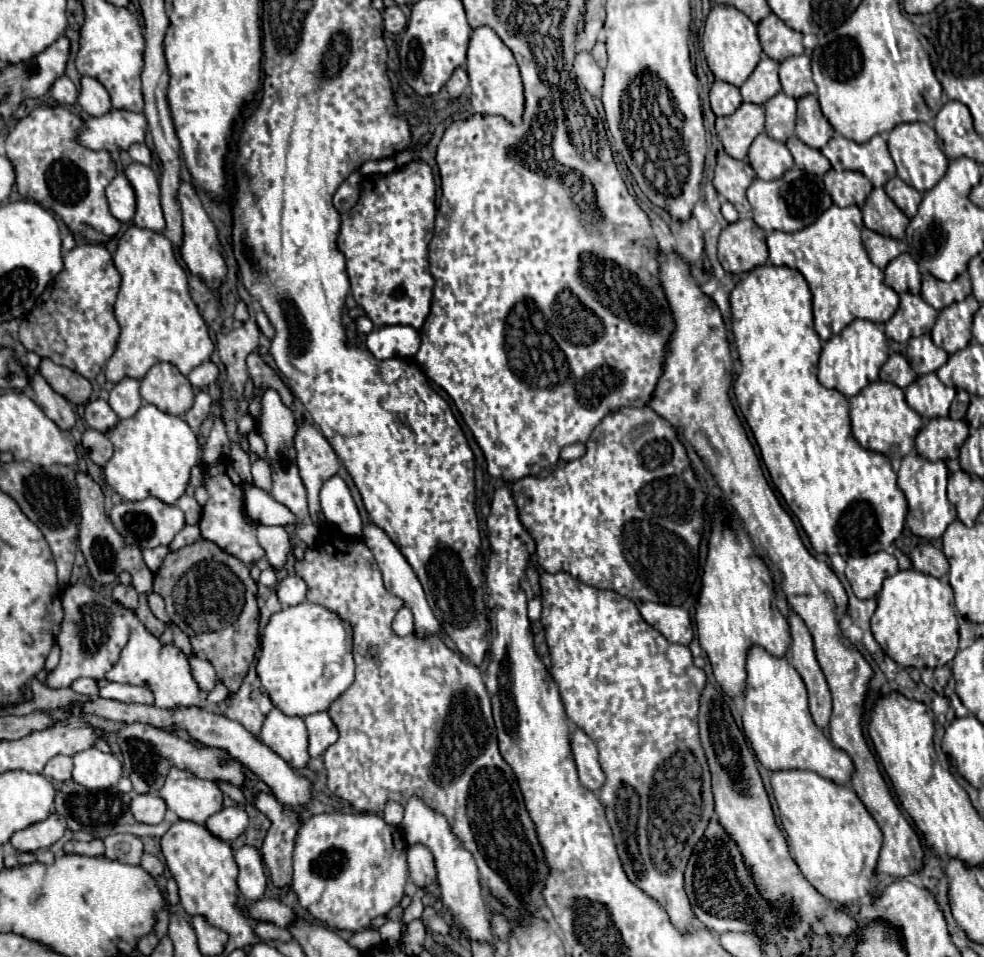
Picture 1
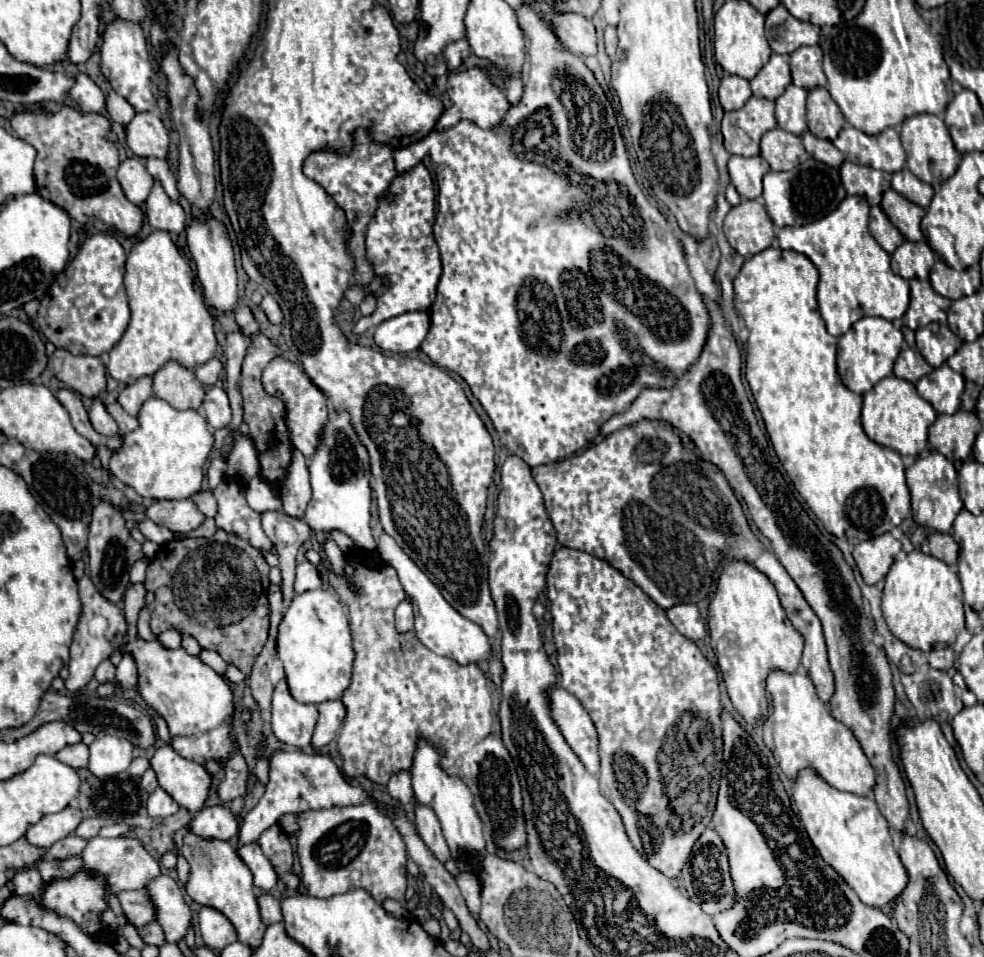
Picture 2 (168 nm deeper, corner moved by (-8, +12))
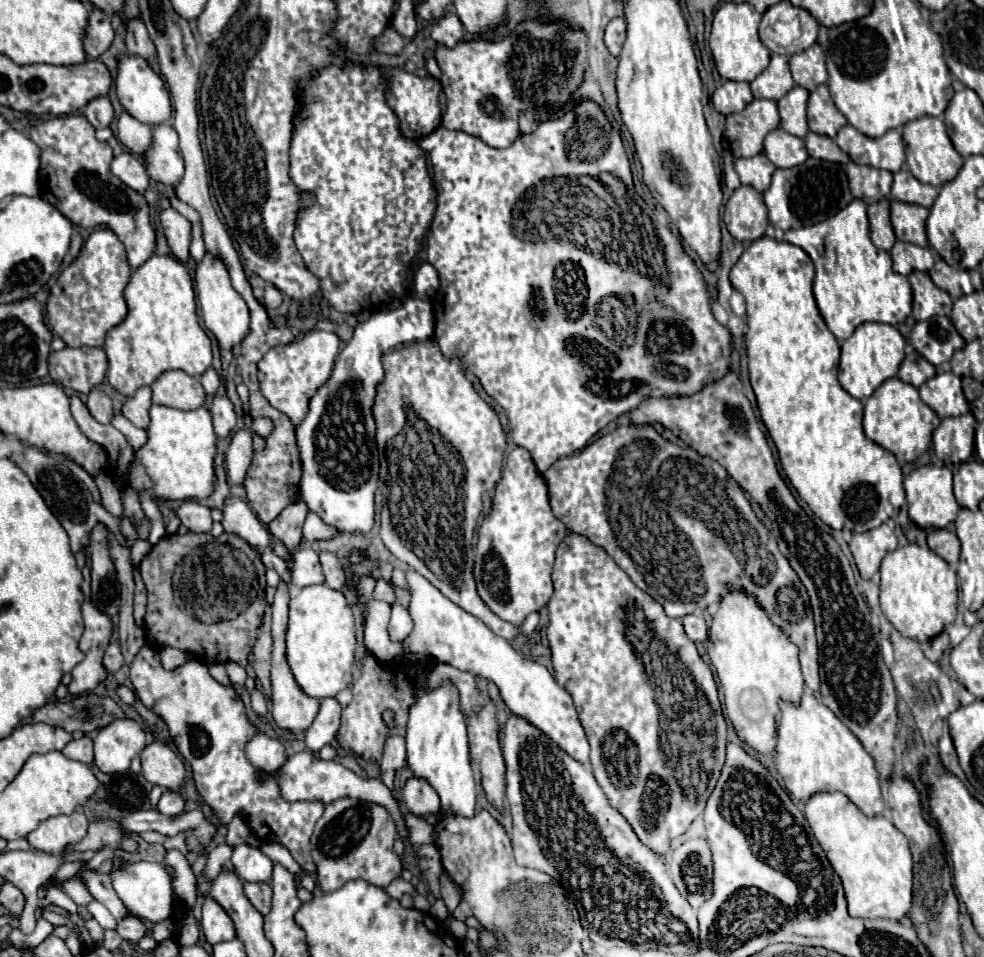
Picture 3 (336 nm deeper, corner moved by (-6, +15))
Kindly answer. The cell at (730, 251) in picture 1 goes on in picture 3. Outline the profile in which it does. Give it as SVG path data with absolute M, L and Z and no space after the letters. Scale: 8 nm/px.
M740 185L726 203L724 223L730 235L742 243L760 239L768 227L762 193L756 193L756 189L748 185Z

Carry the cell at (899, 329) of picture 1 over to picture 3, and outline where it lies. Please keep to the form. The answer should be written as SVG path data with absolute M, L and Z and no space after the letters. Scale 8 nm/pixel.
M910 273L908 281L914 291L914 309L912 319L914 321L926 321L934 315L950 315L952 311L952 299L946 291L938 289L928 273Z

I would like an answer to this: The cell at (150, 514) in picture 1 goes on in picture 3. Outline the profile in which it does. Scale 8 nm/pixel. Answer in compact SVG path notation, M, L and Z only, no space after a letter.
M184 501L176 513L182 525L186 525L192 533L210 533L212 529L210 509L200 505L198 501Z

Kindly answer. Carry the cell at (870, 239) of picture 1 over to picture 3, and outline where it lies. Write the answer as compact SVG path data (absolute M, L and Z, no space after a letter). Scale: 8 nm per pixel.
M882 199L878 203L868 205L868 219L872 243L884 251L890 251L896 243L896 235L890 225L890 199Z

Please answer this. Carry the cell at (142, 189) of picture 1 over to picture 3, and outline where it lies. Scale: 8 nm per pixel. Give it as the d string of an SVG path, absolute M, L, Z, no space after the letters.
M166 209L160 215L160 223L168 241L168 247L172 249L172 253L176 255L176 259L180 259L182 263L186 263L190 259L190 237L192 237L192 223L182 217L178 211L174 209Z

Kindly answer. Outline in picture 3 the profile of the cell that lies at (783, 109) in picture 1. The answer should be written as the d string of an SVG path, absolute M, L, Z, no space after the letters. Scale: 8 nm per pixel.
M798 85L778 101L778 111L782 117L780 127L800 139L804 139L808 135L806 101L808 101L808 91Z

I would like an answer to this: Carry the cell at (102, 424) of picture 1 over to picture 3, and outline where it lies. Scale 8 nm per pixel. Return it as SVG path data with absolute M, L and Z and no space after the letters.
M116 415L112 419L112 425L126 437L126 441L132 445L132 449L140 449L140 445L144 445L144 441L148 441L148 433L144 429L134 427L124 415Z

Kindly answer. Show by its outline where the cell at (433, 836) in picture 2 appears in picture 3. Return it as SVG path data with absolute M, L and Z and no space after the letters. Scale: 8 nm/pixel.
M410 777L406 781L406 785L402 787L402 795L404 795L406 807L418 817L440 811L438 793L432 789L432 785L428 781L424 781L420 777Z

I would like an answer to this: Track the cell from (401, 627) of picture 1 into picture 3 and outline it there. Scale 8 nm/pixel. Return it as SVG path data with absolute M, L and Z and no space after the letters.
M392 605L392 617L388 625L388 633L392 641L404 641L412 631L412 619L402 605Z

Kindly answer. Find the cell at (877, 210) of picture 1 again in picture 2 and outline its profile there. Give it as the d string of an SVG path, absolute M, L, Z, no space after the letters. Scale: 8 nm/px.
M892 188L884 192L880 206L906 240L920 240L922 238L920 220L924 216L924 208L906 200L902 194L894 192Z

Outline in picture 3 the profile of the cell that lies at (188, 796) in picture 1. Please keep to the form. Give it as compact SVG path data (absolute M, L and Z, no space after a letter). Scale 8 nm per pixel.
M154 741L152 745L146 745L140 753L142 761L142 773L152 785L160 785L164 789L176 791L186 775L184 763L180 757L160 741Z

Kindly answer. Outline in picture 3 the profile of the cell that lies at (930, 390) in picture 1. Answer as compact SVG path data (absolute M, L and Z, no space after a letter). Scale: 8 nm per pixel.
M948 369L928 379L920 387L920 397L934 413L938 413L940 419L968 413L968 401L962 393L960 377Z

